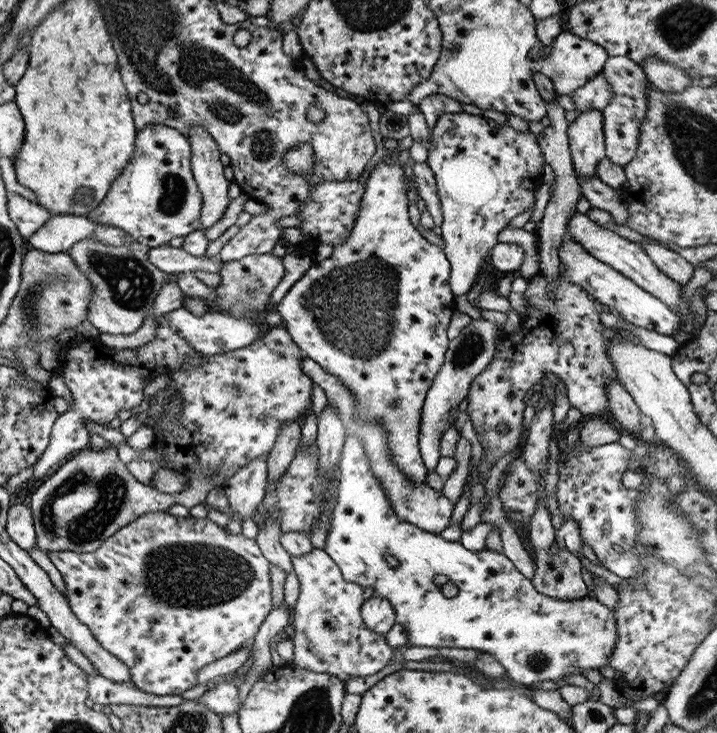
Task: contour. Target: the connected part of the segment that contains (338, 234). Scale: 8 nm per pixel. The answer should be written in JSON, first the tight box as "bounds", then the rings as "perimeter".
{"bounds":[293,179,364,256],"perimeter":[[[357,179],[315,183],[296,212],[297,218],[301,220],[298,226],[301,236],[299,244],[293,246],[293,252],[310,256],[318,244],[331,244],[335,247],[345,242],[357,218],[363,193],[364,186]]]}

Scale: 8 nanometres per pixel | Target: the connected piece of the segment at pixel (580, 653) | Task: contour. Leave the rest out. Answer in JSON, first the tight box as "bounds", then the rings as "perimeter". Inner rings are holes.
{"bounds":[323,435,616,685],"perimeter":[[[347,435],[344,437],[344,443],[342,444],[341,454],[338,462],[338,488],[336,489],[336,502],[332,510],[332,516],[330,518],[330,528],[327,532],[326,539],[323,546],[323,552],[327,554],[327,557],[338,567],[341,576],[347,581],[353,584],[358,584],[362,588],[369,586],[372,588],[372,592],[377,596],[384,598],[391,606],[395,615],[395,623],[405,627],[405,633],[407,633],[408,645],[410,646],[426,646],[427,648],[469,648],[473,650],[481,650],[483,653],[489,653],[495,657],[495,660],[504,668],[506,675],[524,685],[539,684],[543,680],[552,680],[557,682],[560,678],[567,674],[578,674],[581,670],[599,670],[601,666],[605,666],[610,661],[611,653],[616,643],[615,637],[615,620],[614,614],[604,604],[597,602],[595,599],[590,599],[585,596],[583,598],[572,598],[571,600],[557,600],[551,596],[543,596],[537,592],[532,585],[532,582],[525,578],[515,566],[503,556],[495,552],[490,552],[484,549],[481,552],[468,552],[461,546],[459,542],[449,543],[447,540],[440,538],[439,535],[435,535],[429,532],[424,532],[413,526],[413,524],[407,524],[397,520],[395,512],[391,510],[391,505],[387,496],[383,494],[383,488],[381,484],[377,484],[378,480],[376,476],[370,471],[368,465],[368,458],[366,457],[362,442],[355,435]],[[391,556],[397,560],[396,566],[389,566],[385,562],[385,557]],[[437,574],[443,574],[446,576],[447,581],[451,584],[455,584],[457,587],[457,593],[454,597],[446,598],[441,595],[440,587],[434,585],[433,578]]]}

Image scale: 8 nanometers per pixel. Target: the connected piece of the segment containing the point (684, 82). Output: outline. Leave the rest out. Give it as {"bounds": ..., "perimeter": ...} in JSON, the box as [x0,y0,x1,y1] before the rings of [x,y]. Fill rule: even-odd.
{"bounds":[642,55,691,92],"perimeter":[[[653,55],[647,56],[644,60],[642,72],[650,86],[665,92],[677,92],[691,84],[689,78],[683,76],[685,72],[681,72],[679,68],[673,68],[671,63],[656,59]]]}

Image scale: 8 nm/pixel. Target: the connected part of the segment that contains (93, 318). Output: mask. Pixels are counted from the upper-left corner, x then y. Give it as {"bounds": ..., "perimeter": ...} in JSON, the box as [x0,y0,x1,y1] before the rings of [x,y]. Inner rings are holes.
{"bounds":[67,238,164,335],"perimeter":[[[84,238],[68,250],[67,254],[74,260],[78,270],[84,272],[93,286],[86,320],[99,333],[128,335],[143,327],[164,280],[164,273],[149,261],[149,249],[137,241],[124,246],[109,246],[92,238]]]}

